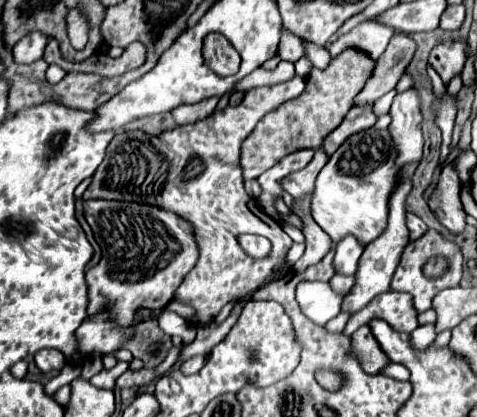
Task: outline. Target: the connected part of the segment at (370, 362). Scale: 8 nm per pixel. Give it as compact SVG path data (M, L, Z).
M361 326L351 336L351 352L355 354L355 358L359 360L361 368L367 374L379 374L389 364L387 354L381 352L379 342L375 340L375 336L371 334L371 330L367 326Z

